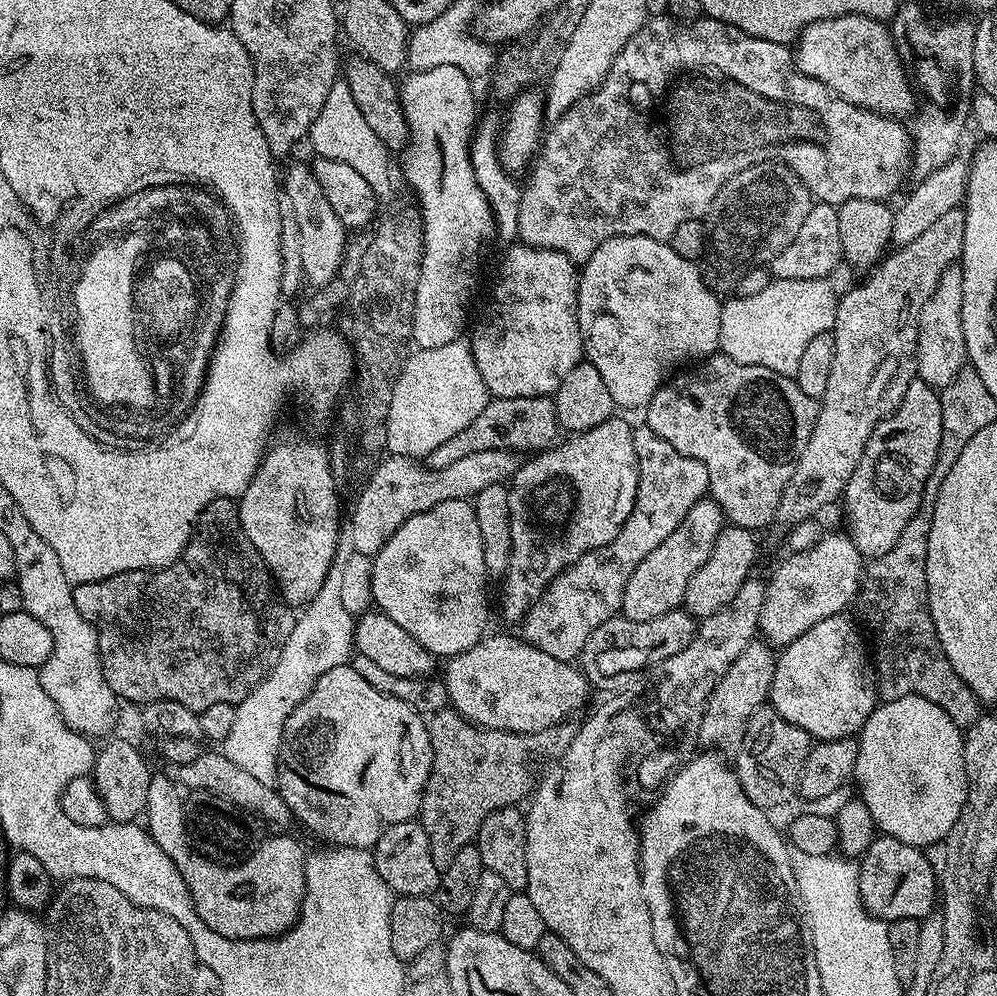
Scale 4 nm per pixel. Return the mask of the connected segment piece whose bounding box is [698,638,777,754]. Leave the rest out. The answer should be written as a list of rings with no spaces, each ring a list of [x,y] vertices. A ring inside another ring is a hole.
[[[763,639],[753,640],[738,658],[726,670],[726,674],[714,686],[708,695],[708,701],[702,714],[698,744],[704,750],[723,750],[728,754],[740,751],[740,743],[744,741],[744,731],[748,729],[754,710],[758,710],[769,699],[774,670],[776,669],[777,653]],[[720,748],[725,748],[720,749]]]

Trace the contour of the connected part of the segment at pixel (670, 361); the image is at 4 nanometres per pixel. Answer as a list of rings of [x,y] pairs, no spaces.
[[[612,236],[602,242],[582,265],[578,322],[587,363],[602,374],[602,382],[606,382],[606,390],[610,390],[617,409],[643,409],[666,378],[684,366],[679,364],[687,360],[700,362],[713,355],[720,347],[721,307],[721,297],[708,287],[701,269],[682,258],[682,254],[674,254],[671,243],[649,236]]]

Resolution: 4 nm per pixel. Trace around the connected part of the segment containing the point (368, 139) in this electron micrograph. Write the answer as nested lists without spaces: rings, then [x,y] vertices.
[[[343,78],[336,79],[331,87],[318,118],[308,131],[307,139],[312,140],[313,153],[316,156],[334,158],[338,162],[346,162],[346,166],[354,166],[354,170],[358,170],[358,174],[362,174],[362,178],[370,182],[377,194],[384,194],[387,190],[390,153],[378,138],[378,134],[374,134],[374,130],[366,126],[366,118],[362,118],[362,110],[358,110],[354,94],[350,94],[350,86]]]

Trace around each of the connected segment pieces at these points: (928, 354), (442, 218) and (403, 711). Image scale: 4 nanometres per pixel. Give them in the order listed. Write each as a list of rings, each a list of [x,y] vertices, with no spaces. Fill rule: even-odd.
[[[949,266],[938,278],[934,294],[922,306],[918,318],[918,350],[916,370],[919,379],[925,380],[931,388],[942,390],[966,367],[968,351],[962,330],[962,269]]]
[[[443,64],[433,68],[425,67],[424,72],[412,72],[405,78],[404,84],[399,85],[400,101],[404,117],[408,123],[408,143],[403,149],[404,156],[404,180],[412,187],[412,192],[416,195],[418,211],[423,224],[423,252],[421,254],[420,277],[417,282],[416,297],[414,298],[413,328],[411,343],[417,349],[428,347],[445,346],[446,343],[461,339],[464,323],[468,320],[467,304],[471,302],[472,295],[476,292],[476,271],[480,268],[480,251],[484,248],[484,243],[494,236],[497,231],[496,220],[492,215],[490,202],[487,201],[486,194],[482,192],[478,179],[475,178],[474,166],[471,165],[471,146],[473,133],[476,131],[478,121],[478,111],[476,112],[476,96],[472,93],[472,84],[469,73],[464,72],[453,64]]]
[[[346,663],[342,666],[334,666],[334,670],[326,670],[326,674],[322,674],[322,678],[318,678],[318,682],[314,682],[310,694],[306,694],[303,702],[290,714],[284,727],[284,741],[280,743],[280,753],[276,759],[275,789],[286,802],[288,809],[292,811],[298,824],[300,820],[302,827],[309,828],[318,839],[328,843],[325,845],[371,850],[375,848],[378,838],[382,838],[382,834],[386,830],[390,830],[390,826],[398,826],[398,822],[406,822],[419,813],[420,799],[428,781],[431,765],[432,747],[430,746],[425,717],[410,706],[406,706],[406,702],[398,702],[398,698],[390,698],[386,694],[374,690],[374,686],[370,686],[370,682],[366,682],[366,678],[358,675],[358,670],[354,670],[351,663]]]

